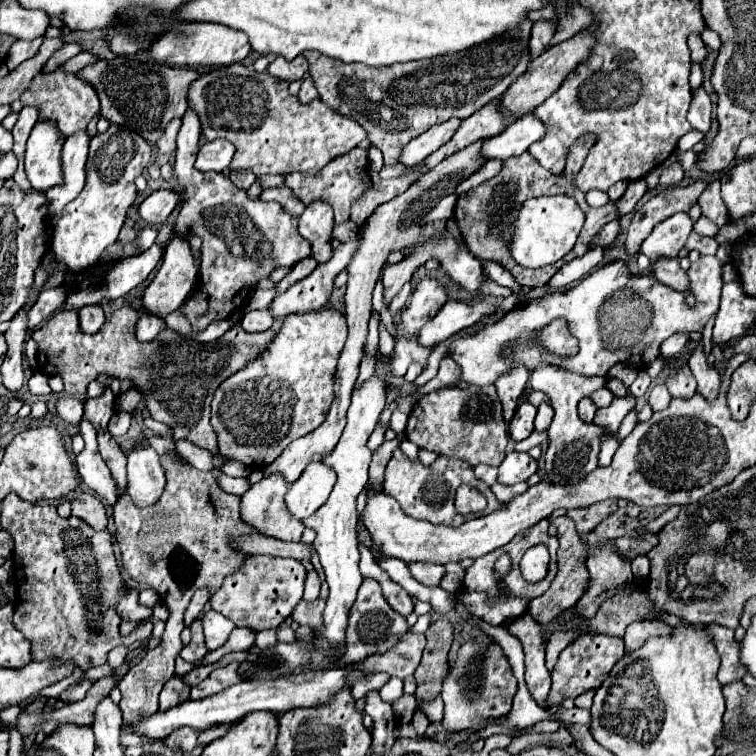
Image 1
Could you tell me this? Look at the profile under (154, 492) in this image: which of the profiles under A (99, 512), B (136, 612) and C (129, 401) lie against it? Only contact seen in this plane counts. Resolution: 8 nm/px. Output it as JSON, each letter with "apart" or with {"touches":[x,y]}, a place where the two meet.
{"A":"apart","B":"apart","C":"apart"}

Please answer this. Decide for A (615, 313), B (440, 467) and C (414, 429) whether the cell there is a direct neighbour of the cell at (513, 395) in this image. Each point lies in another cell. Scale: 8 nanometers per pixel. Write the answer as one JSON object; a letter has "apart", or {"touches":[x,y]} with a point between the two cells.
{"A":{"touches":[504,373]},"B":"apart","C":{"touches":[500,405]}}

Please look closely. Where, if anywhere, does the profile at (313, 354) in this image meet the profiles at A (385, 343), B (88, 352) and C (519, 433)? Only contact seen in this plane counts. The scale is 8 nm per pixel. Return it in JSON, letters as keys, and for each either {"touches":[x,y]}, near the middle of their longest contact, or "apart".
{"A":"apart","B":{"touches":[230,376]},"C":"apart"}

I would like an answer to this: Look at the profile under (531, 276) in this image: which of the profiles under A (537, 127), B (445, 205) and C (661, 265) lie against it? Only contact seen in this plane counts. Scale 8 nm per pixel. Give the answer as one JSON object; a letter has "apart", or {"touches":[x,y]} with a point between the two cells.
{"A":{"touches":[516,155]},"B":{"touches":[454,206]},"C":"apart"}

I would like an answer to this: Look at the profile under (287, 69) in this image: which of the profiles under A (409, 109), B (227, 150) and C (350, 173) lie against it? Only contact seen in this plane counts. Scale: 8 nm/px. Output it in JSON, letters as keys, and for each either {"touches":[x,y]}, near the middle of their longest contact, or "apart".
{"A":{"touches":[307,63]},"B":"apart","C":"apart"}

